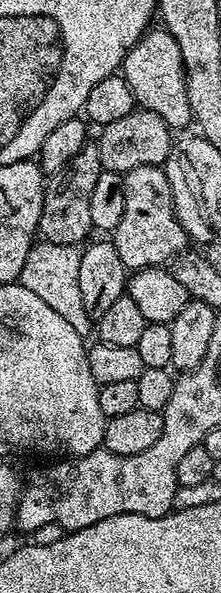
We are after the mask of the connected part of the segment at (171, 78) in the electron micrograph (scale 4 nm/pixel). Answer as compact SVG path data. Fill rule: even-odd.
M165 29L148 30L146 35L135 42L133 49L123 59L121 74L129 89L133 89L136 104L142 110L157 113L172 129L191 127L193 116L187 92L187 73L177 41Z

